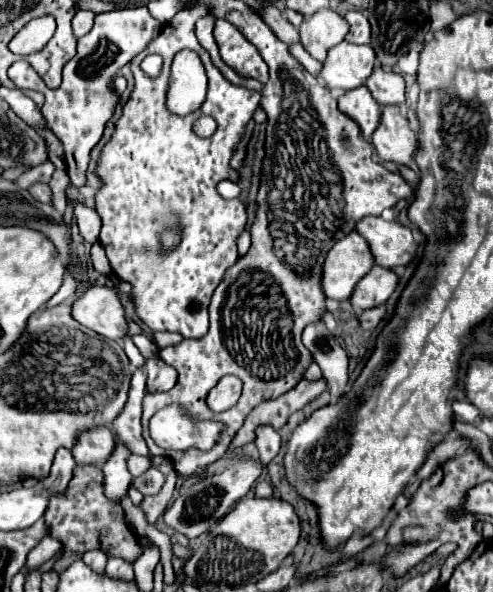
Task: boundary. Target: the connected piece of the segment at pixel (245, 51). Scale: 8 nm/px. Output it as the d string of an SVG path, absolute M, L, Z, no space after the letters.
M215 18L213 35L224 63L234 67L244 77L254 77L263 85L267 83L269 73L264 59L233 24L225 19Z

